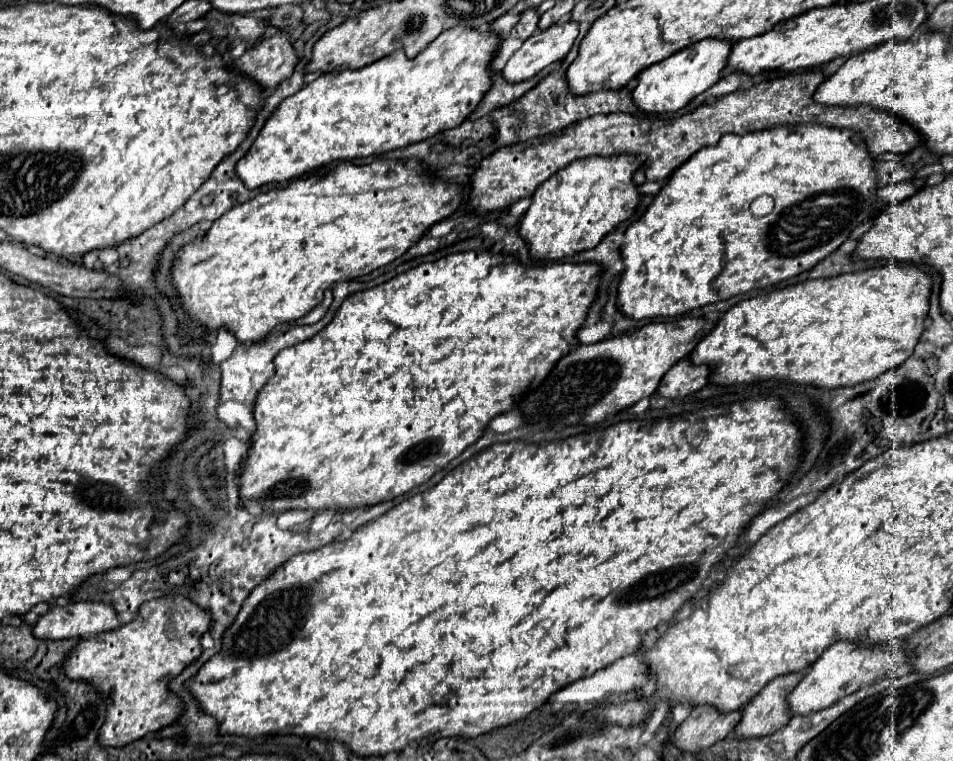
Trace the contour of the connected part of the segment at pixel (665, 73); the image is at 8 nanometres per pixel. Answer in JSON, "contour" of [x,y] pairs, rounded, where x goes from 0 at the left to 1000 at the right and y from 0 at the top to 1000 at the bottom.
{"contour":[[[735,53],[699,79],[676,89],[669,97],[669,110],[663,118],[663,134],[678,150],[690,147],[709,147],[720,139],[726,129],[743,118],[756,105],[756,95],[762,87],[762,76],[768,58],[760,58],[760,53]]]}

